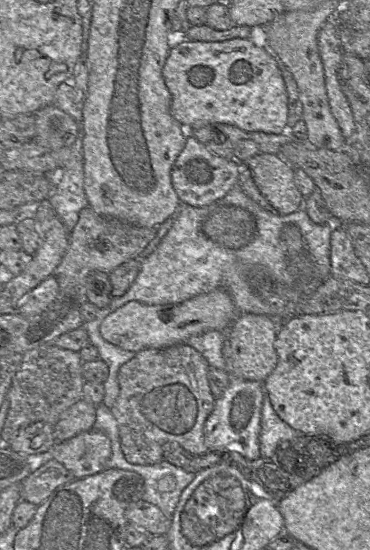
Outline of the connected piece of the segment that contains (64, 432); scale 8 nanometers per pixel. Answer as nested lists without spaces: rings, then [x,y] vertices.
[[[83,398],[68,408],[55,424],[54,437],[63,442],[74,436],[93,429],[96,419],[96,406]]]

